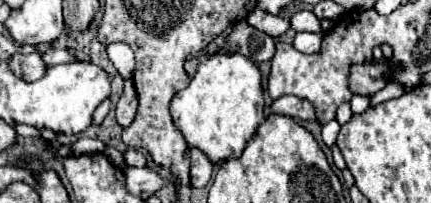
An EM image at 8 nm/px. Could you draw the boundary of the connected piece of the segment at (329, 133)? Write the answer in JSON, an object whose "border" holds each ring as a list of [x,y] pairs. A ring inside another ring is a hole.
{"border":[[[335,119],[323,125],[323,141],[325,141],[327,147],[333,147],[333,143],[335,143],[335,139],[337,139],[339,131],[341,131],[341,125],[339,125]]]}

